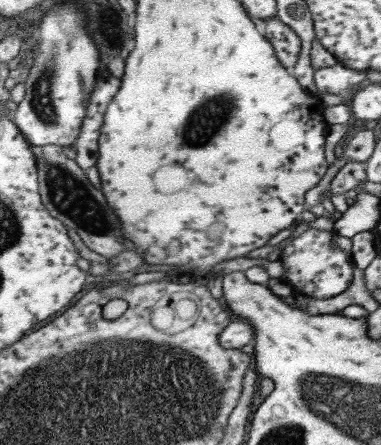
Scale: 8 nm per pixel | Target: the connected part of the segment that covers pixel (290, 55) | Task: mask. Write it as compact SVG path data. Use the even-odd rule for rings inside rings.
M280 19L266 20L265 35L274 44L279 60L288 69L297 66L302 53L302 38Z

